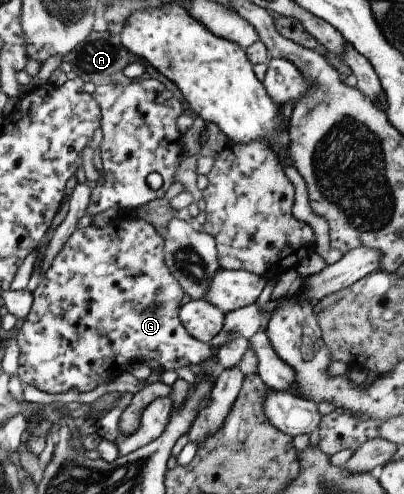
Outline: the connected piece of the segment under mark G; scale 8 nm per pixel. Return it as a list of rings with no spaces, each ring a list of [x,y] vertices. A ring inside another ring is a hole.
[[[137,217],[128,219],[111,218],[103,227],[93,227],[91,224],[88,226],[75,229],[71,232],[71,235],[63,243],[63,247],[59,249],[57,255],[51,259],[49,267],[47,267],[38,282],[35,289],[31,292],[32,302],[29,308],[29,313],[22,321],[18,334],[16,335],[17,345],[19,347],[19,357],[17,367],[17,377],[23,385],[33,385],[39,391],[45,391],[45,393],[63,393],[64,391],[91,391],[95,389],[97,385],[101,383],[107,383],[117,375],[121,375],[122,371],[129,369],[136,361],[144,362],[153,359],[159,363],[162,370],[177,371],[181,367],[191,367],[191,365],[201,365],[205,359],[209,359],[215,351],[211,345],[207,343],[199,343],[196,339],[193,339],[191,335],[187,335],[187,331],[183,329],[182,323],[179,321],[178,312],[180,306],[185,300],[185,295],[179,283],[175,281],[175,277],[171,275],[170,271],[167,271],[165,263],[163,261],[163,237],[155,231],[155,228],[151,223],[143,221]]]

